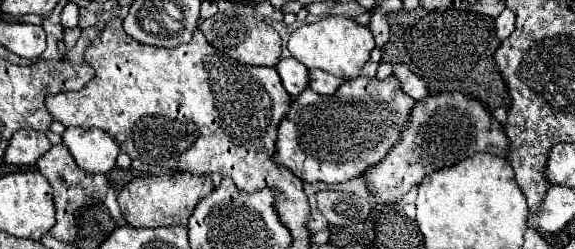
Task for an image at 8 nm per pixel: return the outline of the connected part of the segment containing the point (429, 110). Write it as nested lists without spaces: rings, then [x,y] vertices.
[[[456,91],[430,95],[426,101],[416,103],[412,117],[402,133],[402,141],[384,157],[382,163],[370,169],[370,173],[366,173],[364,177],[368,179],[372,195],[376,195],[382,203],[394,203],[396,199],[404,197],[410,191],[410,187],[418,185],[428,173],[456,165],[458,161],[478,151],[504,157],[506,143],[510,141],[504,135],[500,123],[476,99],[462,97]]]

